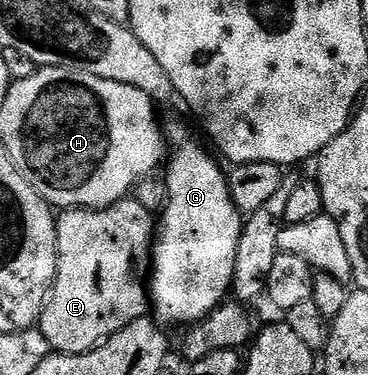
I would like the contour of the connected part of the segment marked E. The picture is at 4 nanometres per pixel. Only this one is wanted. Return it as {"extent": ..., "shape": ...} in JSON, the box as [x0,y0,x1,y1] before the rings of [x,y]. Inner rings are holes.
{"extent":[37,198,157,356],"shape":[[[124,198],[108,208],[64,211],[55,229],[59,269],[37,327],[52,350],[72,356],[93,350],[137,318],[148,315],[147,279],[157,220],[137,200]]]}

